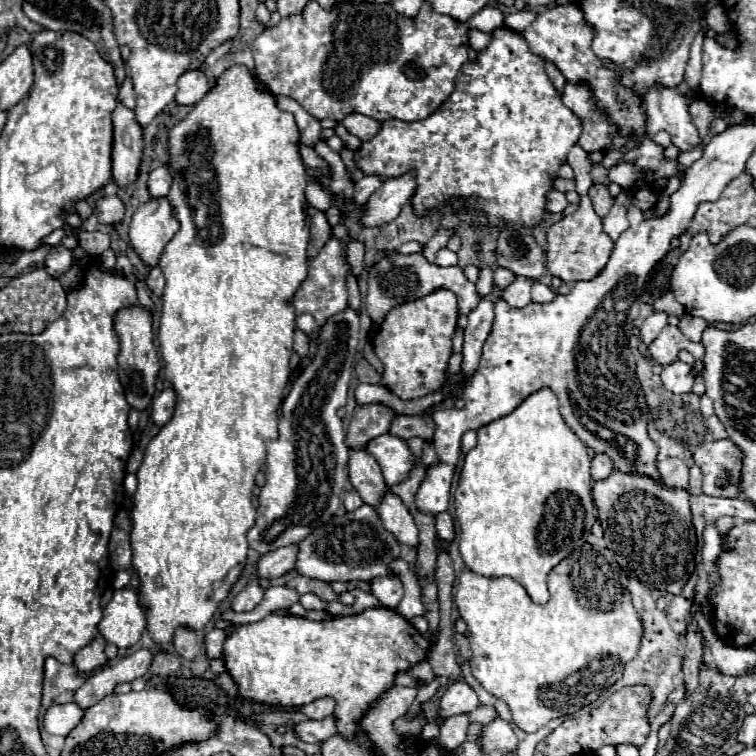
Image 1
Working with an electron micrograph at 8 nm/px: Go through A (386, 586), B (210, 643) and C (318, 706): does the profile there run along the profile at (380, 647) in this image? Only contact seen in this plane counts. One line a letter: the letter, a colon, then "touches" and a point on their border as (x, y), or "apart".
A: touches (387, 607)
B: touches (223, 645)
C: touches (322, 698)

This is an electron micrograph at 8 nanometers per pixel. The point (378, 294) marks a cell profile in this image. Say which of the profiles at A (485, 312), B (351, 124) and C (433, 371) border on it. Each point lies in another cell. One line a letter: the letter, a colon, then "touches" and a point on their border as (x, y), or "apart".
A: touches (475, 307)
B: apart
C: touches (424, 296)

